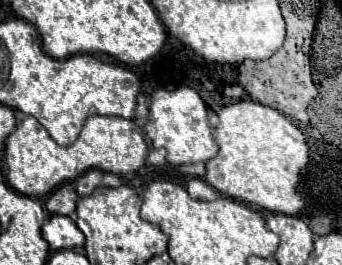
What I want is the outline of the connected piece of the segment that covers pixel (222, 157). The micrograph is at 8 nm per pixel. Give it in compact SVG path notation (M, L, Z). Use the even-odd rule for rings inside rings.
M237 101L223 107L223 111L219 113L215 141L219 145L219 153L207 161L207 173L205 173L205 181L211 187L215 187L219 193L231 199L247 201L273 213L299 215L305 209L305 199L299 195L299 183L303 169L309 165L309 145L303 131L289 117L257 101Z

